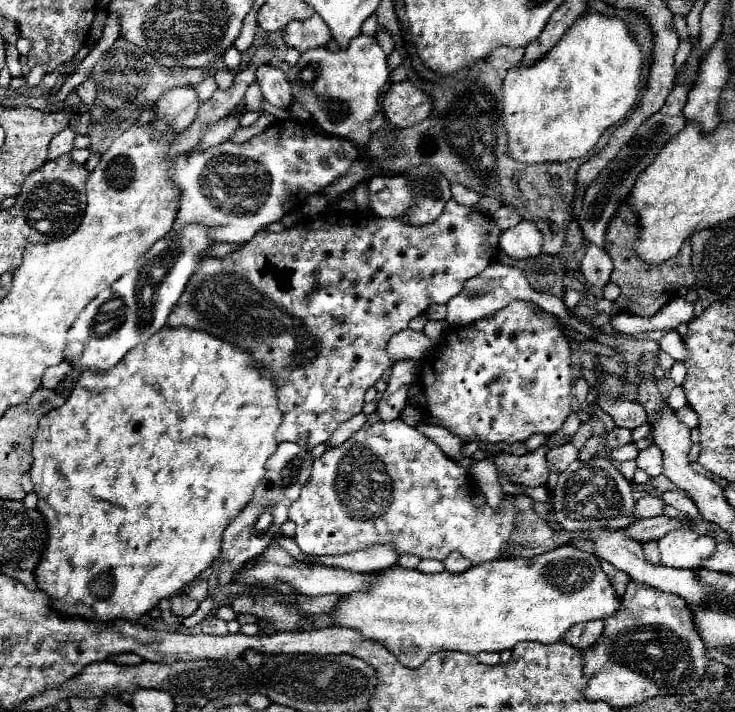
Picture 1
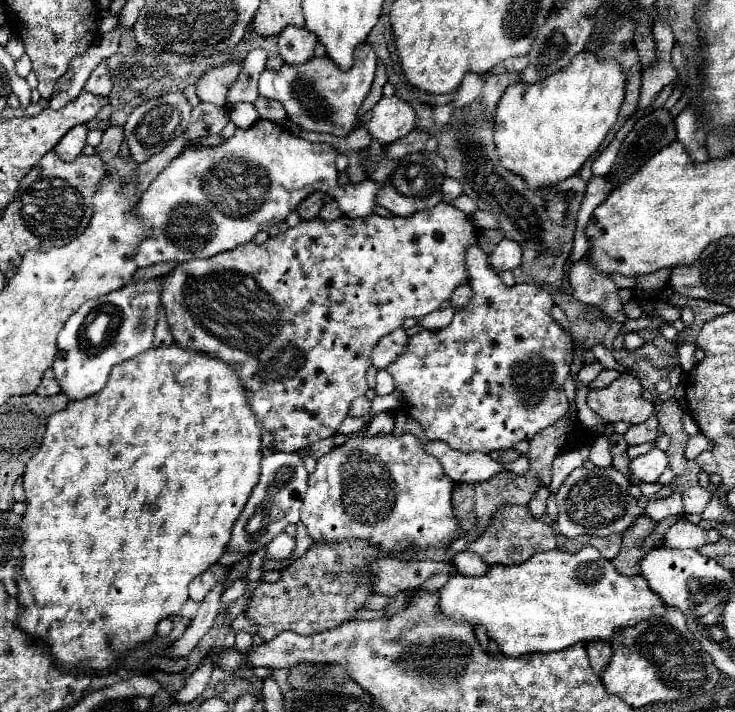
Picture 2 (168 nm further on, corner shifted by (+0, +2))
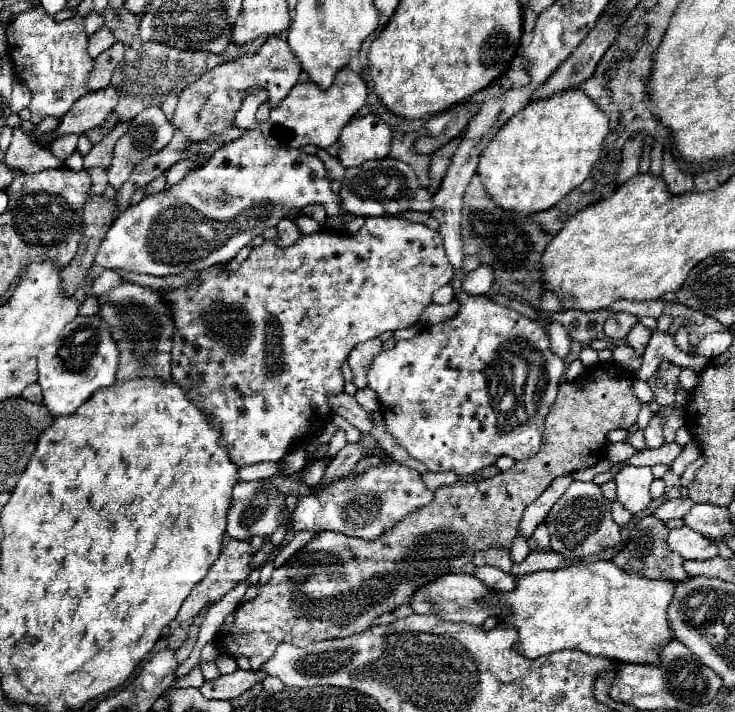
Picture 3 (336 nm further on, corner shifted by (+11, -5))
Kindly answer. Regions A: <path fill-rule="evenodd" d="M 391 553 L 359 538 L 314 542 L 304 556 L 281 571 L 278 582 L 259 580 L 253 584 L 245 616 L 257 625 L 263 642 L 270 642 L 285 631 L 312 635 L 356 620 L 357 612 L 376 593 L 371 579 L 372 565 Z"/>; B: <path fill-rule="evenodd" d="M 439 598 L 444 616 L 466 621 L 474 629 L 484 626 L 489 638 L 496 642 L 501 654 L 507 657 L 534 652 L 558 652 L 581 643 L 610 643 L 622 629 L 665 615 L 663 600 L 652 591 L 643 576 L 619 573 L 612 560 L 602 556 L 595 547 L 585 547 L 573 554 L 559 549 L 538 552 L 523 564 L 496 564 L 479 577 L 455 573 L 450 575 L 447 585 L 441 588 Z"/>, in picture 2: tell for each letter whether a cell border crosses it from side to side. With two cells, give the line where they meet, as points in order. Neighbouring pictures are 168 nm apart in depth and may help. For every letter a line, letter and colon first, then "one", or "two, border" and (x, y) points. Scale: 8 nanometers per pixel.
A: one
B: one

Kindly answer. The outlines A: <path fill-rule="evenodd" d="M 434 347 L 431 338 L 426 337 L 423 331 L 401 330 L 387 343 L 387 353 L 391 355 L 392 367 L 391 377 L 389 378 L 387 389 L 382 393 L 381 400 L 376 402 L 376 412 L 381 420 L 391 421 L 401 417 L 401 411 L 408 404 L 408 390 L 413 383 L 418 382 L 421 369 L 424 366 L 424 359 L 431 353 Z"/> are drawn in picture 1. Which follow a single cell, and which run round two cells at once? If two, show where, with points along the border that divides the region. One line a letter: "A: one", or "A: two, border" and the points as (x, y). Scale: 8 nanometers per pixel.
A: two, border (423, 359), (405, 358), (393, 362)

